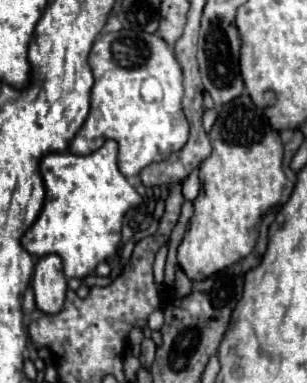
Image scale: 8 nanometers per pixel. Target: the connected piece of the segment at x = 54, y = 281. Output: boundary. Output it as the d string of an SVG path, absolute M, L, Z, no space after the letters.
M57 254L43 256L33 274L33 292L35 304L45 314L57 314L63 308L67 278L63 274L63 264Z

